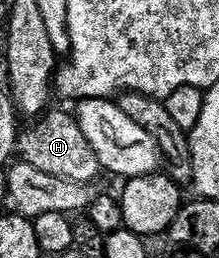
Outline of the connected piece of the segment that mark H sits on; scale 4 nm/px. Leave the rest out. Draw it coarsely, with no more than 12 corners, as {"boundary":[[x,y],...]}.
{"boundary":[[50,108],[18,135],[19,159],[48,176],[103,173],[73,113]]}

